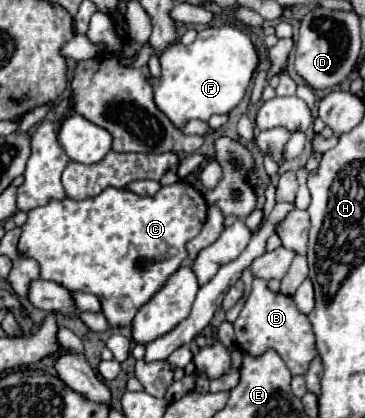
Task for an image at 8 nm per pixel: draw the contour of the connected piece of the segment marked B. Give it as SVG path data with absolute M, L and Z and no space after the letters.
M261 278L253 280L253 290L233 326L237 344L245 354L257 358L267 350L275 350L283 358L291 374L305 374L309 362L315 356L315 338L309 318L297 310L291 296L271 292L267 288L267 282Z

